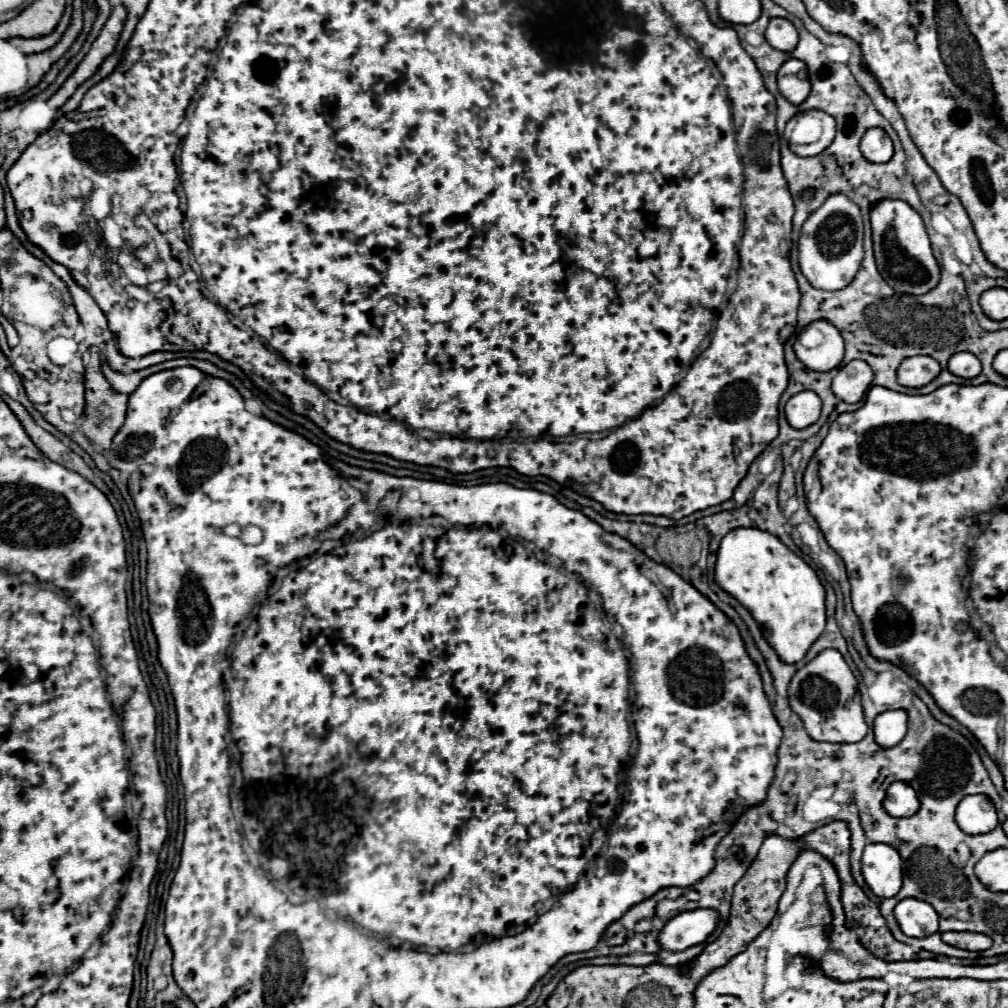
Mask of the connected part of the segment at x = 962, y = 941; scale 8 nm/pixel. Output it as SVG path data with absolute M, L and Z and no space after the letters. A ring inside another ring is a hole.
M944 932L942 940L950 946L974 952L988 950L992 946L992 940L986 934L976 934L976 932Z

